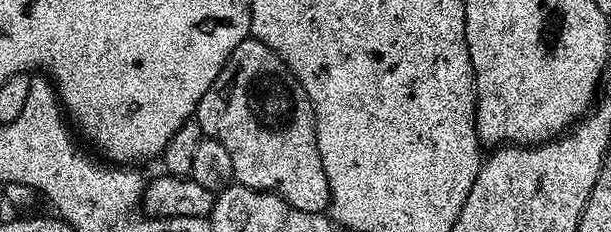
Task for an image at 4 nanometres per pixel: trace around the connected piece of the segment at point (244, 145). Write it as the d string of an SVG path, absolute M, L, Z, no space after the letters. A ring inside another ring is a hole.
M251 36L232 51L212 88L204 92L196 111L196 120L205 137L214 138L224 144L224 148L228 148L237 185L248 186L253 190L269 190L292 208L300 208L309 214L320 214L327 209L330 201L329 182L322 170L318 151L314 106L282 57L272 52L268 44Z

